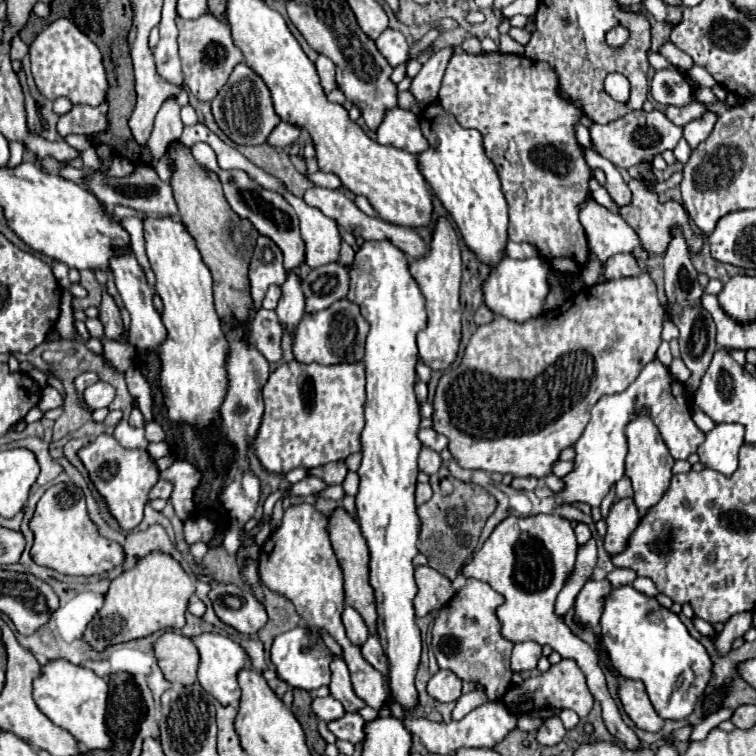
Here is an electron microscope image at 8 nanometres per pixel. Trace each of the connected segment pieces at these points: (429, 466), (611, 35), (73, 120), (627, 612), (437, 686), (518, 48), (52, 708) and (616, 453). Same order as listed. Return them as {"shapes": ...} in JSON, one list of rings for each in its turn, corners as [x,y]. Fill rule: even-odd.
{"shapes":[[[[426,446],[420,450],[420,456],[418,456],[418,468],[420,468],[422,472],[434,474],[434,472],[438,472],[440,464],[442,464],[442,460],[440,460],[440,454],[438,454],[438,452],[434,452],[432,448],[426,448]]],[[[616,26],[616,28],[614,28],[612,32],[608,32],[608,36],[606,36],[606,40],[608,40],[610,46],[620,46],[620,44],[624,44],[626,38],[628,38],[628,30],[622,28],[622,26]]],[[[76,104],[68,114],[60,116],[56,130],[64,138],[66,134],[84,134],[90,136],[94,132],[102,132],[108,126],[106,120],[106,104],[100,106],[88,106],[88,104]]],[[[626,584],[604,598],[600,628],[612,666],[620,676],[644,682],[650,702],[662,718],[684,720],[694,710],[710,680],[712,662],[704,646],[688,634],[672,610]]],[[[438,670],[428,682],[428,694],[438,702],[456,702],[462,696],[462,680],[450,670]]],[[[508,34],[500,36],[500,44],[498,44],[498,52],[502,54],[514,54],[514,56],[524,56],[524,46],[514,42]]],[[[48,660],[42,666],[42,672],[32,682],[34,686],[34,702],[42,714],[46,714],[56,726],[68,730],[74,738],[86,744],[88,750],[100,748],[106,750],[112,746],[112,740],[106,732],[104,716],[106,716],[106,698],[108,698],[108,684],[104,678],[94,674],[88,668],[76,666],[68,660]]],[[[652,360],[628,390],[612,396],[602,396],[592,408],[592,418],[580,440],[574,444],[574,468],[564,476],[564,488],[554,494],[562,504],[582,502],[600,506],[610,486],[622,478],[626,458],[624,428],[634,418],[634,410],[638,406],[650,408],[650,416],[656,422],[664,444],[672,452],[671,456],[676,460],[686,460],[704,442],[704,432],[690,418],[690,400],[684,392],[684,386],[678,380],[672,380],[672,374],[658,360]]]]}

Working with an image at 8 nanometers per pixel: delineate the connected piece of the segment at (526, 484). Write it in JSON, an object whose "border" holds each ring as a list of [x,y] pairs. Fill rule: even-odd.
{"border":[[[532,476],[512,480],[512,488],[516,488],[516,490],[534,490],[536,486],[538,486],[538,478],[532,478]]]}

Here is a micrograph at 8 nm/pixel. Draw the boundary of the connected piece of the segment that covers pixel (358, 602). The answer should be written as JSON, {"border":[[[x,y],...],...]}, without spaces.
{"border":[[[342,506],[334,508],[330,518],[328,518],[328,536],[332,550],[338,558],[338,564],[344,574],[344,594],[346,594],[346,604],[352,606],[356,612],[360,612],[362,620],[366,622],[368,630],[376,634],[376,602],[372,596],[372,586],[368,584],[368,546],[364,544],[362,532],[354,516],[350,516]]]}

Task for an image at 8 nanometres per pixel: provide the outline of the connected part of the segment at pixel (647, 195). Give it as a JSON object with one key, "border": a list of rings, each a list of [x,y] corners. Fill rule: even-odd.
{"border":[[[630,180],[630,182],[628,182],[628,188],[630,188],[630,192],[632,192],[632,200],[630,200],[630,204],[620,206],[620,208],[618,208],[618,210],[620,210],[618,214],[624,218],[624,222],[626,222],[628,226],[632,226],[632,228],[636,230],[642,250],[646,250],[646,252],[650,252],[650,254],[664,254],[664,252],[666,252],[666,246],[668,246],[668,240],[670,240],[670,228],[676,226],[676,224],[682,224],[684,234],[686,234],[686,240],[688,240],[688,250],[690,250],[690,252],[700,252],[702,242],[700,242],[700,238],[696,238],[696,236],[690,232],[690,228],[688,228],[688,214],[686,214],[686,210],[682,210],[680,204],[676,204],[676,202],[660,204],[660,202],[658,202],[658,196],[652,194],[652,192],[648,192],[646,186],[644,186],[640,180]]]}

